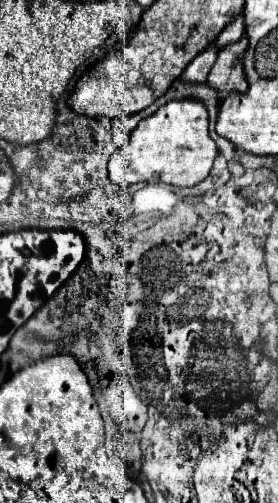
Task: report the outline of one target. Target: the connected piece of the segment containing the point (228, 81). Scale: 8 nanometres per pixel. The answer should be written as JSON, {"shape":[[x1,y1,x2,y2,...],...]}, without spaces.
{"shape":[[241,37,239,41,231,43,219,51,219,57,217,57,217,61,207,77,207,83,211,87,215,87,219,93,247,89,245,71,241,67,241,57,245,55,245,45,249,45,249,39]]}

